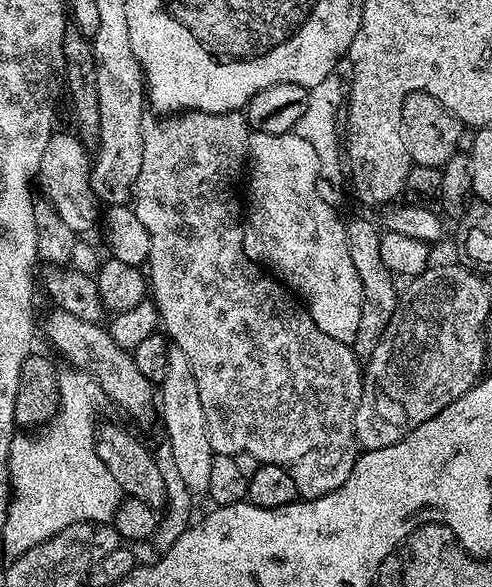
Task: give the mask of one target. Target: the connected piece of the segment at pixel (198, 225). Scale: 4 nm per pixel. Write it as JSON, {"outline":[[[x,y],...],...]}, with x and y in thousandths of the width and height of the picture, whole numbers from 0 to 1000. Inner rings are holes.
{"outline":[[[372,189],[362,196],[350,198],[346,203],[315,203],[323,206],[293,204],[291,210],[291,256],[287,257],[287,291],[274,307],[270,324],[270,354],[287,378],[293,380],[297,394],[303,400],[303,421],[299,445],[307,451],[307,465],[303,458],[303,499],[315,514],[315,521],[323,525],[323,543],[329,559],[335,562],[337,572],[352,583],[354,593],[376,598],[376,605],[384,605],[384,625],[392,625],[392,641],[400,644],[400,666],[409,673],[409,693],[417,693],[417,721],[425,734],[425,755],[429,756],[431,773],[455,772],[467,779],[476,779],[486,770],[506,770],[518,777],[530,789],[561,792],[579,802],[587,802],[587,809],[604,823],[604,836],[608,847],[630,850],[634,847],[650,847],[669,836],[689,833],[693,823],[701,823],[701,816],[709,816],[709,802],[717,802],[722,782],[730,777],[734,767],[722,750],[722,709],[726,707],[726,687],[734,687],[734,666],[738,664],[740,630],[734,627],[732,610],[724,608],[720,593],[713,588],[693,584],[685,578],[669,578],[669,571],[661,571],[661,564],[652,564],[652,557],[644,557],[644,550],[636,550],[630,533],[604,511],[602,501],[593,497],[585,487],[569,482],[549,463],[537,462],[520,446],[506,441],[506,434],[498,434],[498,421],[494,419],[494,387],[490,382],[490,329],[478,324],[478,313],[488,308],[498,295],[498,276],[504,273],[502,244],[506,239],[506,215],[502,201],[492,191],[474,193],[400,193],[394,189]]]}

